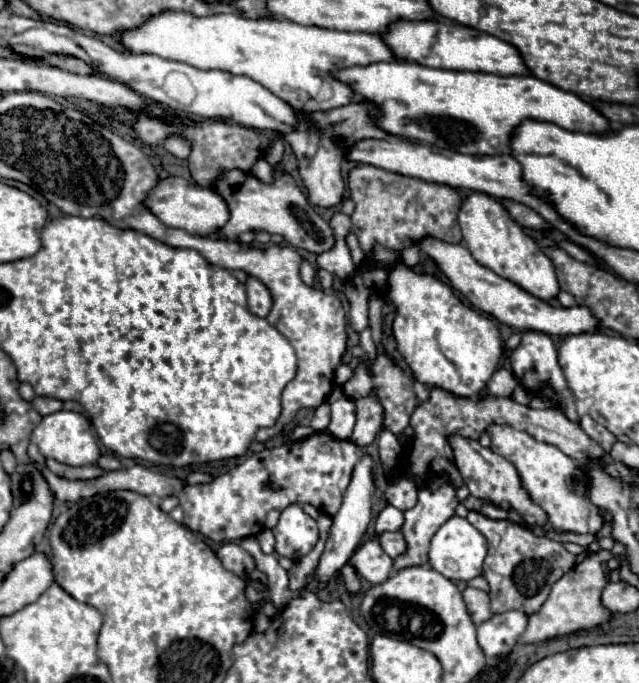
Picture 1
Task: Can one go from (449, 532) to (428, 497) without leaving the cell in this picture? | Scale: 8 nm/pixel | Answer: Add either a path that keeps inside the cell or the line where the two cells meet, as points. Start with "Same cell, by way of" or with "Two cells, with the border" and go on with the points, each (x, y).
Two cells, with the border (428, 565), (428, 553), (432, 537), (451, 516), (455, 515)

